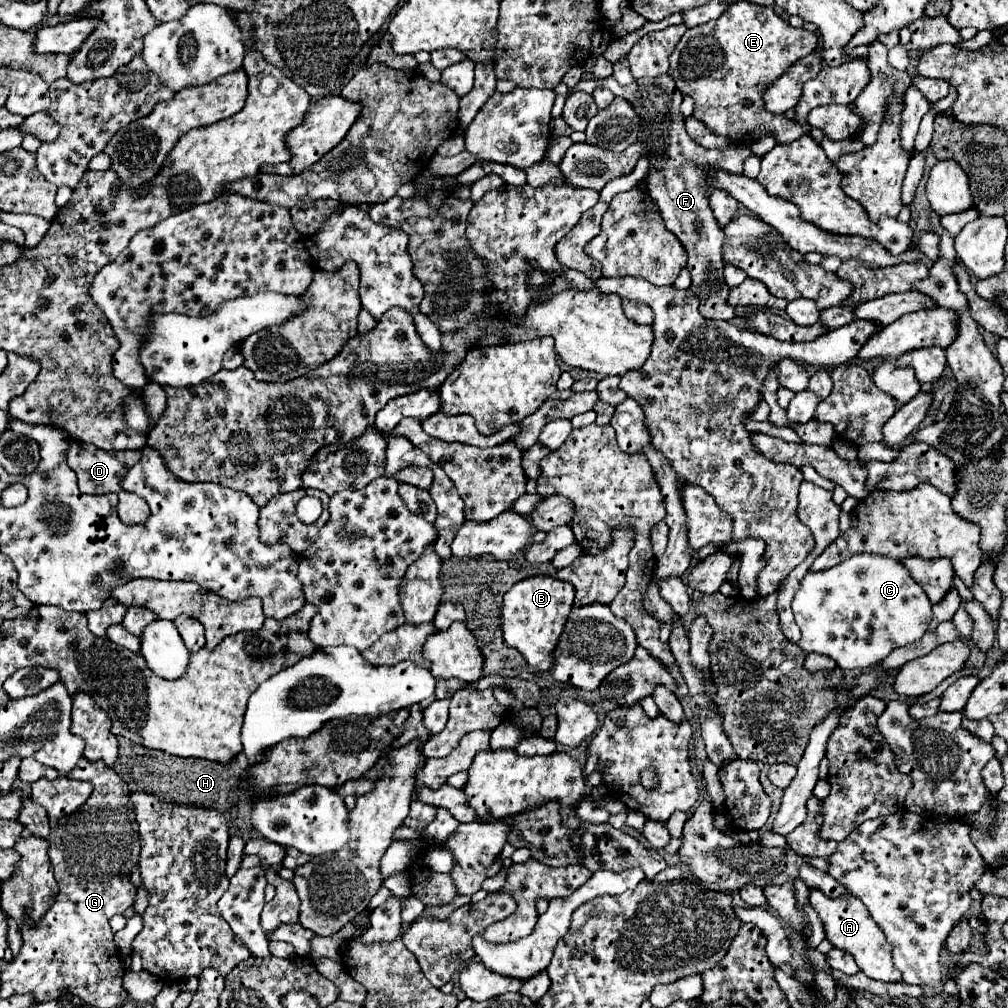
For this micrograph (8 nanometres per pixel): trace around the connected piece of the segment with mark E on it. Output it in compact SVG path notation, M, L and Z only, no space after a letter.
M747 1L731 3L725 13L715 19L707 21L703 25L687 29L687 33L677 43L675 51L671 53L669 61L669 75L675 79L675 85L683 95L691 95L695 99L693 117L703 121L713 133L727 135L733 143L745 143L751 145L761 135L773 135L777 143L791 143L797 137L809 133L809 125L799 125L793 119L785 119L783 115L773 115L765 111L761 91L773 83L789 65L793 65L797 59L809 55L817 47L817 35L805 29L795 29L787 21L783 21L773 7L763 7Z

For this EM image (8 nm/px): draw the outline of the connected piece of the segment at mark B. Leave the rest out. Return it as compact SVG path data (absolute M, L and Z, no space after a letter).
M535 575L517 581L505 595L501 607L503 639L509 647L515 647L535 671L549 671L553 665L553 649L563 633L567 615L573 607L575 587L567 581L559 581L549 575Z

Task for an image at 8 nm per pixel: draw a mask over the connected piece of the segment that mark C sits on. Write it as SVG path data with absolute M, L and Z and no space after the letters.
M857 553L827 571L807 573L799 591L795 593L791 607L795 613L795 623L801 629L801 649L805 653L823 653L835 659L841 669L861 671L875 667L893 649L919 641L931 623L931 601L927 599L925 591L911 579L903 563L871 553Z

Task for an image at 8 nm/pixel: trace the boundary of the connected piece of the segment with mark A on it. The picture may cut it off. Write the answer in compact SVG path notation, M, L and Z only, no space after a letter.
M809 889L809 903L819 913L819 919L825 925L827 939L835 947L851 953L865 975L879 981L901 981L901 973L893 967L891 961L891 945L887 943L879 925L871 919L871 915L867 915L867 907L863 907L859 899L855 899L849 893L841 895L839 899L831 899L829 895L823 895L819 889Z

